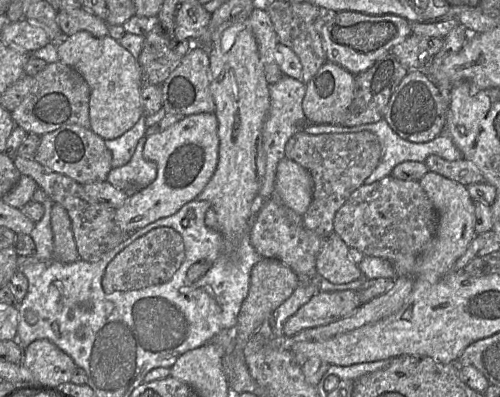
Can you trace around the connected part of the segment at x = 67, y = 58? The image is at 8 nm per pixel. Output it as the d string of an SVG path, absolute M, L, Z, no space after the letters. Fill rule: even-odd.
M79 31L71 36L62 38L56 43L60 62L77 70L90 87L89 117L90 129L104 140L115 139L131 129L144 114L141 102L143 75L137 59L118 40L105 36L94 37L87 31Z

